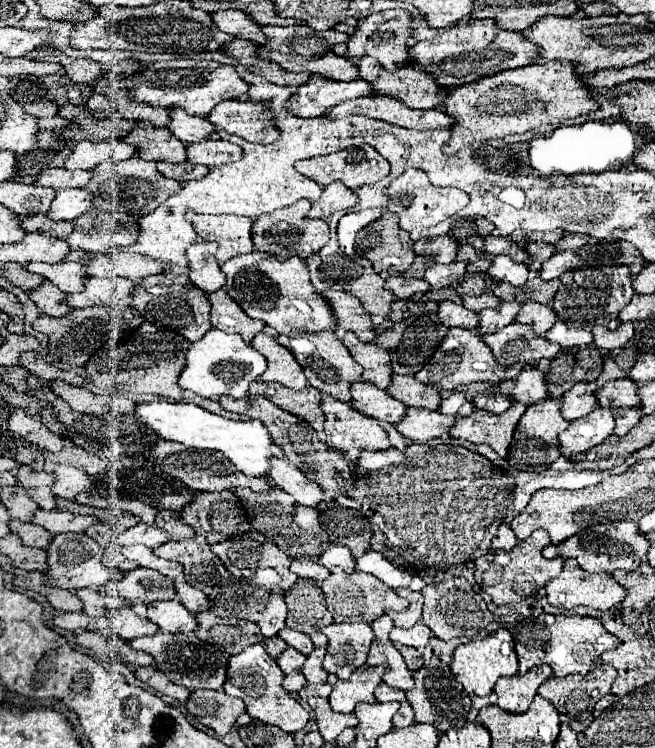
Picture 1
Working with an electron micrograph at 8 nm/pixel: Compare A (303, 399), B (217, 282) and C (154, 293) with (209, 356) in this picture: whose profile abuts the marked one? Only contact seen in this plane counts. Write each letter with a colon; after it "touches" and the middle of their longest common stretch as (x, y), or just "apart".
A: touches (248, 386)
B: apart
C: touches (202, 335)

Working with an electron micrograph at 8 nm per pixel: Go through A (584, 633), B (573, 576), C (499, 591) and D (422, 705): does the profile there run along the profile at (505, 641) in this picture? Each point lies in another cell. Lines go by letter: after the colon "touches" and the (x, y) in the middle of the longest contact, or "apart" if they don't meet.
A: touches (516, 655)
B: apart
C: apart
D: touches (458, 681)

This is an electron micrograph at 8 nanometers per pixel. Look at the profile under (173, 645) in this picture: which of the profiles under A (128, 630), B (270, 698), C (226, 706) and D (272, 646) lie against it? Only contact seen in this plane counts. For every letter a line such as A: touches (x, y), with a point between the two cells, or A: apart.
A: touches (143, 635)
B: touches (225, 671)
C: touches (207, 688)
D: touches (211, 644)

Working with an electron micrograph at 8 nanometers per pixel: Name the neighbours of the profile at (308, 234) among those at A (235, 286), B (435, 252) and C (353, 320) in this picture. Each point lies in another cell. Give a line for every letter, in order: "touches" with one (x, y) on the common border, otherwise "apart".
A: touches (277, 256)
B: apart
C: apart

